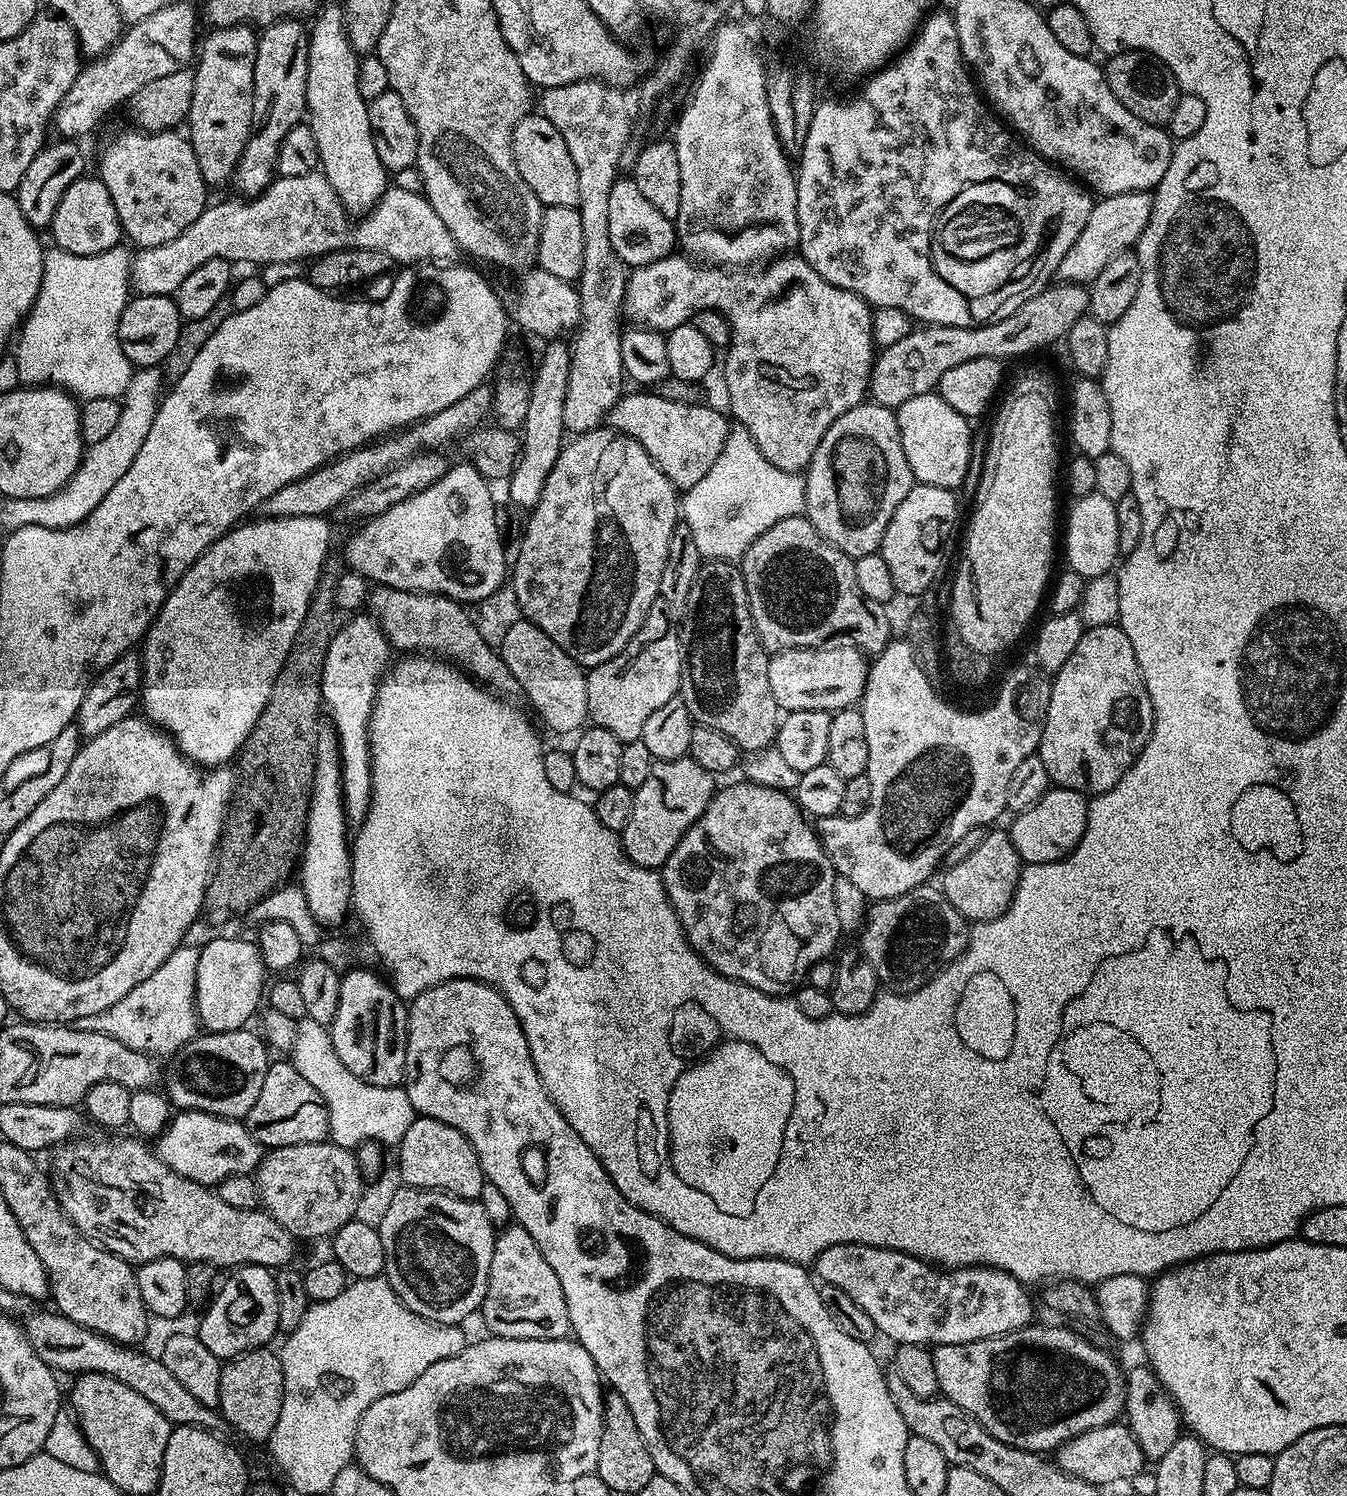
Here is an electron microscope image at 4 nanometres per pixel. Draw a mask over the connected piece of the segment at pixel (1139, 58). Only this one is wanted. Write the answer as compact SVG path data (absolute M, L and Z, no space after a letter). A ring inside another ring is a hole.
M1120 50L1109 55L1107 60L1108 65L1105 63L1102 71L1114 98L1118 98L1118 102L1122 102L1130 114L1151 124L1167 125L1170 114L1174 114L1174 106L1182 95L1181 85L1177 84L1172 71L1151 52Z

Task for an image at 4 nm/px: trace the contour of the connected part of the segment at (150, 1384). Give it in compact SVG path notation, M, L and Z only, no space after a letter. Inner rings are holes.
M40 1306L33 1308L36 1308L33 1312L19 1318L18 1324L30 1346L34 1346L38 1358L42 1358L42 1362L46 1362L49 1368L60 1374L97 1372L103 1376L112 1376L118 1382L130 1386L130 1390L138 1390L138 1394L142 1394L146 1402L154 1402L154 1406L158 1406L160 1413L173 1426L194 1424L209 1430L217 1427L217 1413L202 1406L202 1402L198 1402L190 1394L190 1390L186 1390L186 1386L182 1386L182 1382L178 1382L178 1378L174 1378L174 1374L170 1374L170 1370L166 1370L166 1366L155 1355L147 1356L146 1353L140 1352L144 1350L136 1346L117 1344L109 1336L103 1336L100 1332L61 1316L59 1311L43 1312Z

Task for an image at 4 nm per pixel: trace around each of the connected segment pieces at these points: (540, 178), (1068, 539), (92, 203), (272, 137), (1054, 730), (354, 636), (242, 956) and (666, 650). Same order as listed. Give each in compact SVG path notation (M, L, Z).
M529 114L522 122L514 126L512 153L514 166L518 166L518 174L534 190L540 199L541 205L553 208L566 206L576 208L580 203L580 190L578 188L578 170L574 166L574 158L570 158L570 150L566 150L566 142L562 134L542 114Z
M1094 491L1071 501L1068 525L1062 528L1062 552L1068 559L1067 567L1078 575L1091 578L1109 575L1117 567L1120 547L1118 546L1118 514L1116 501L1106 494Z
M81 178L75 180L58 202L58 210L50 225L50 233L55 247L70 254L84 256L102 255L104 251L117 247L122 240L122 229L118 210L114 210L114 202L110 198L110 190L106 190L104 181L99 178Z
M280 18L267 25L265 32L259 33L256 43L256 69L254 70L254 110L258 119L254 124L254 131L249 136L244 152L236 163L236 169L231 174L231 187L241 192L241 197L255 198L267 191L273 184L280 162L280 148L284 139L290 134L295 124L301 123L306 116L306 82L308 81L308 45L309 37L306 28L299 19Z
M1114 623L1084 630L1066 664L1051 677L1050 689L1048 713L1038 749L1049 781L1057 788L1083 792L1088 798L1108 792L1148 745L1154 723L1150 694L1144 685L1134 646L1130 646L1130 638L1126 638L1123 627Z
M356 614L349 624L342 623L335 629L328 652L325 654L323 672L320 675L320 692L323 703L332 707L336 724L340 727L338 744L342 749L344 779L356 787L361 798L370 792L370 765L368 762L368 734L366 725L368 713L372 711L372 701L376 695L377 683L389 665L389 639L371 615Z
M226 937L212 938L207 945L200 949L200 958L198 960L198 966L196 967L196 1005L198 1011L198 1020L201 1025L205 1024L205 1029L208 1032L239 1032L245 1027L244 1024L252 1015L256 1012L256 1007L260 1004L260 995L265 995L266 984L264 988L264 975L266 975L266 969L264 967L264 956L260 953L259 943L248 941L248 938L241 938L239 940L230 940Z
M657 598L650 606L642 626L626 642L626 646L614 658L602 662L587 673L586 702L588 720L602 730L608 730L621 744L629 744L644 735L646 718L654 714L666 702L677 699L680 691L680 633L677 625L668 617L670 606Z

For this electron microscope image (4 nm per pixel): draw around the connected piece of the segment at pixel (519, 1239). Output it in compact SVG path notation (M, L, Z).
M508 1226L497 1235L483 1312L484 1324L492 1331L489 1333L502 1340L562 1340L569 1335L562 1282L558 1282L558 1274L550 1270L550 1262L542 1258L542 1250L524 1228Z

